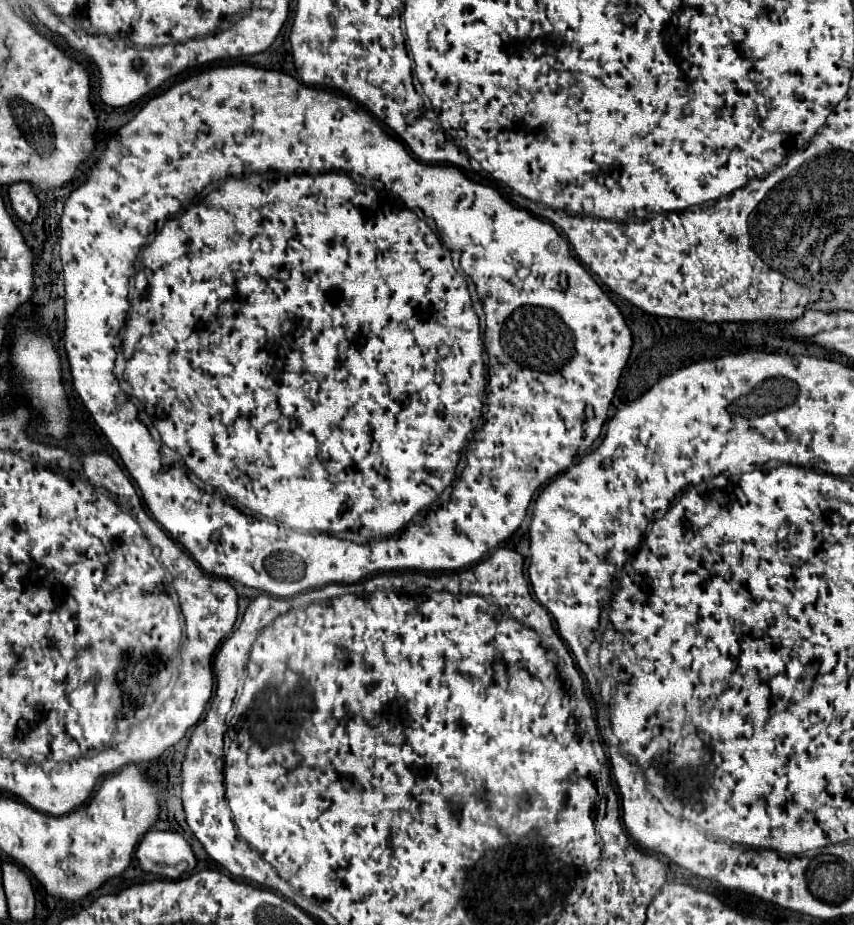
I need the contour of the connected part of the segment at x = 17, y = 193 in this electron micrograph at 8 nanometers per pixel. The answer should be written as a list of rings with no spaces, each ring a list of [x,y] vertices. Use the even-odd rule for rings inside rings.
[[[28,183],[10,185],[8,199],[10,199],[12,211],[24,223],[30,223],[34,219],[34,215],[38,213],[38,199],[36,199],[36,193],[32,191],[32,187]]]

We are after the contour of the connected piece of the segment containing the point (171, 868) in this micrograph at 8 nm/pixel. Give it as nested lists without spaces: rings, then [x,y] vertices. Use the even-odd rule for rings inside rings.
[[[148,831],[136,849],[136,859],[144,871],[168,879],[178,879],[196,867],[188,841],[170,831]]]

